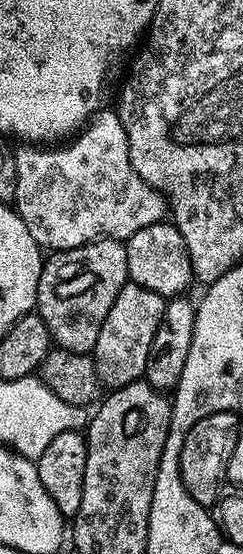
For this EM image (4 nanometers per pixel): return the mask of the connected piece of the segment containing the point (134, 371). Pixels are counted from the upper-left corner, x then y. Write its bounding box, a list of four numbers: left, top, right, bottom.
[94,283,165,390]

